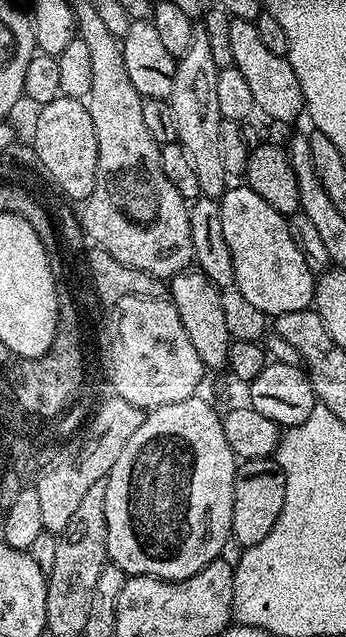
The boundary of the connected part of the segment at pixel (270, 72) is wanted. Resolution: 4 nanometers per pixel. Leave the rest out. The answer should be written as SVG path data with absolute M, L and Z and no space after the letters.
M232 18L229 22L230 47L233 55L231 67L236 68L246 78L250 90L254 94L257 109L265 112L272 120L281 120L288 124L299 116L305 115L304 95L302 85L298 83L298 74L294 74L294 66L290 66L287 56L274 54L262 43L255 23L251 20L237 20Z

